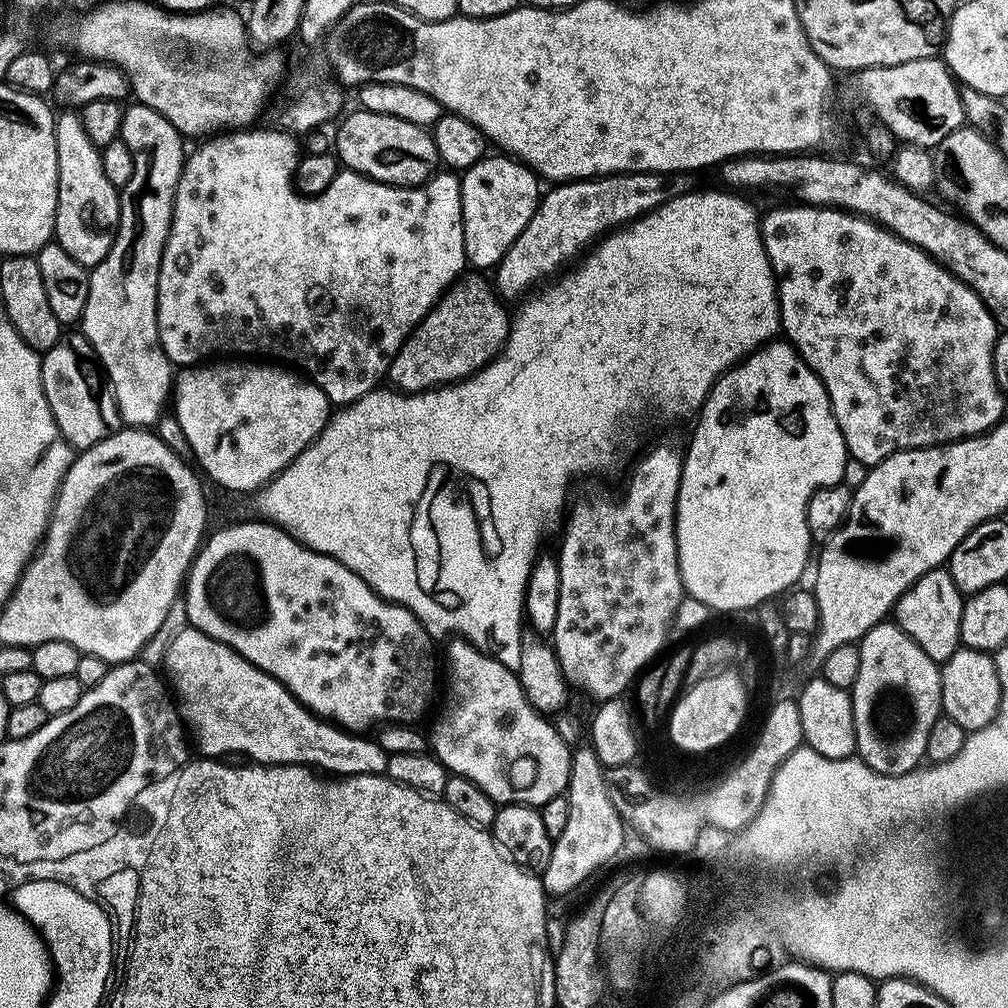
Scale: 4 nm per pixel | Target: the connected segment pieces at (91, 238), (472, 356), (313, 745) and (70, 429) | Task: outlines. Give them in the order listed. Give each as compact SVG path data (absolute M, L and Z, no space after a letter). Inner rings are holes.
M72 110L65 112L68 113L56 122L58 186L54 240L74 262L91 270L101 264L112 249L112 237L120 224L120 192L106 178L101 149L90 142L79 115Z
M465 275L440 297L440 301L420 320L420 325L408 335L408 341L398 350L388 367L387 383L401 392L427 392L441 384L451 384L457 380L467 380L473 372L479 372L495 356L499 356L508 343L510 312L500 303L501 297L491 283L483 280L483 275Z
M191 626L182 629L170 642L162 668L166 676L168 671L167 679L178 701L178 711L187 731L194 744L196 739L205 757L228 758L231 752L241 752L257 765L302 764L337 777L378 776L387 773L389 753L384 752L375 739L347 731L317 716L305 708L285 684L279 684L270 674L239 656L233 648L210 638L202 630Z
M76 334L73 340L61 338L51 350L43 353L40 377L54 422L73 449L89 448L102 442L110 433L120 431L122 421L112 385L94 363L88 339L83 334Z

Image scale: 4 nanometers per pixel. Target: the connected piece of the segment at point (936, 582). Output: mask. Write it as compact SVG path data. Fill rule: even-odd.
M947 567L935 568L918 582L896 604L894 609L894 622L926 654L935 664L943 666L950 657L961 647L960 627L962 626L962 610L964 609L965 597L960 591L960 587L954 582L952 575L948 573Z

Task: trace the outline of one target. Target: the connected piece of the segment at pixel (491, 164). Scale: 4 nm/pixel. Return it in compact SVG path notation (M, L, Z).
M488 154L460 176L464 258L473 269L495 269L542 203L541 181L527 164L507 155Z

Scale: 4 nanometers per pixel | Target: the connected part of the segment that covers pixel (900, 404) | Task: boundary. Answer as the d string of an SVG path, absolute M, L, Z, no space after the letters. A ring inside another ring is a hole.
M798 206L800 208L776 208L769 216L761 217L760 234L767 252L768 261L778 281L780 302L780 323L787 343L791 344L807 364L815 370L823 382L832 403L832 412L844 435L848 455L853 460L867 466L881 464L887 456L895 452L905 452L911 448L931 448L951 444L957 440L967 440L993 428L1005 419L1005 393L996 385L992 369L992 351L998 335L998 325L987 306L980 300L975 290L955 276L939 259L889 232L885 227L861 215L841 211L831 207ZM851 404L860 404L860 412L847 412Z

